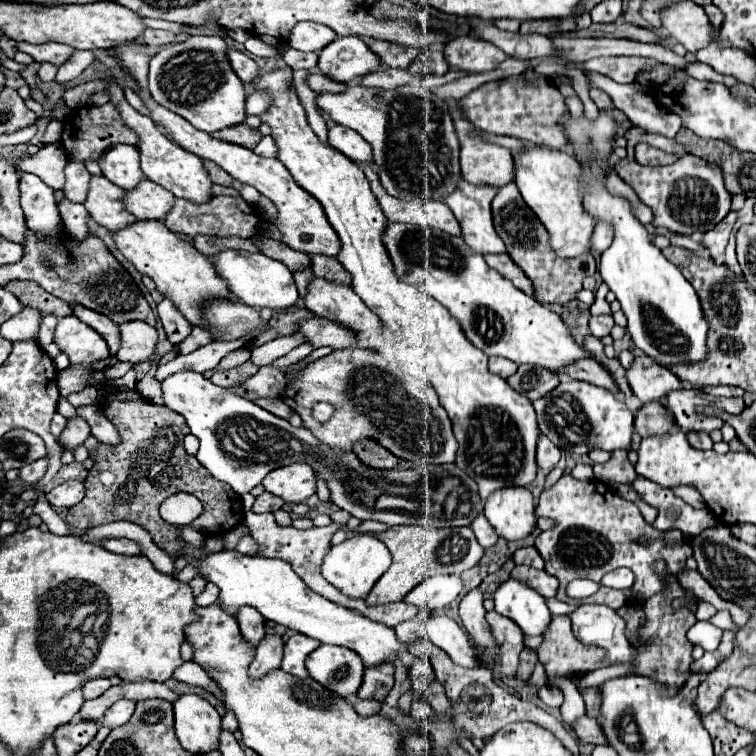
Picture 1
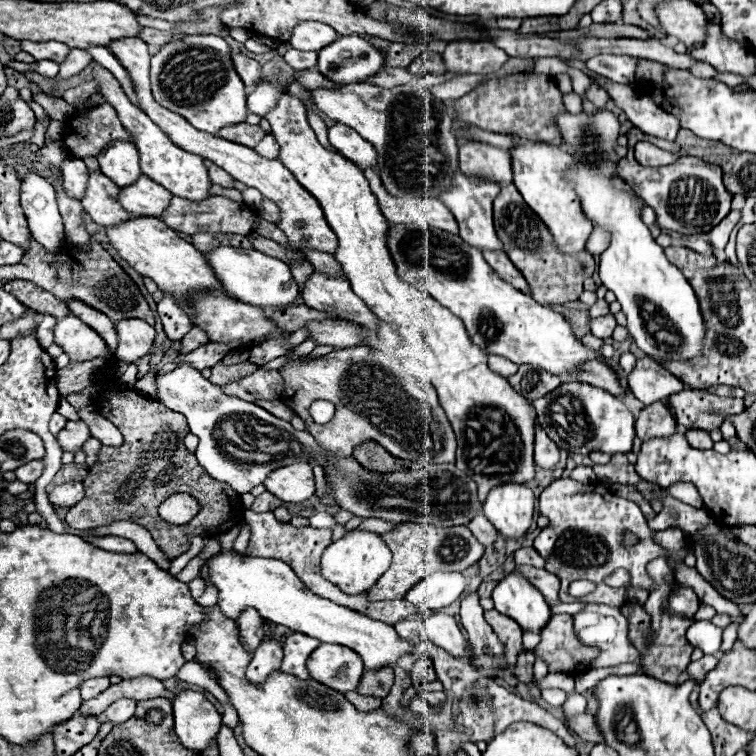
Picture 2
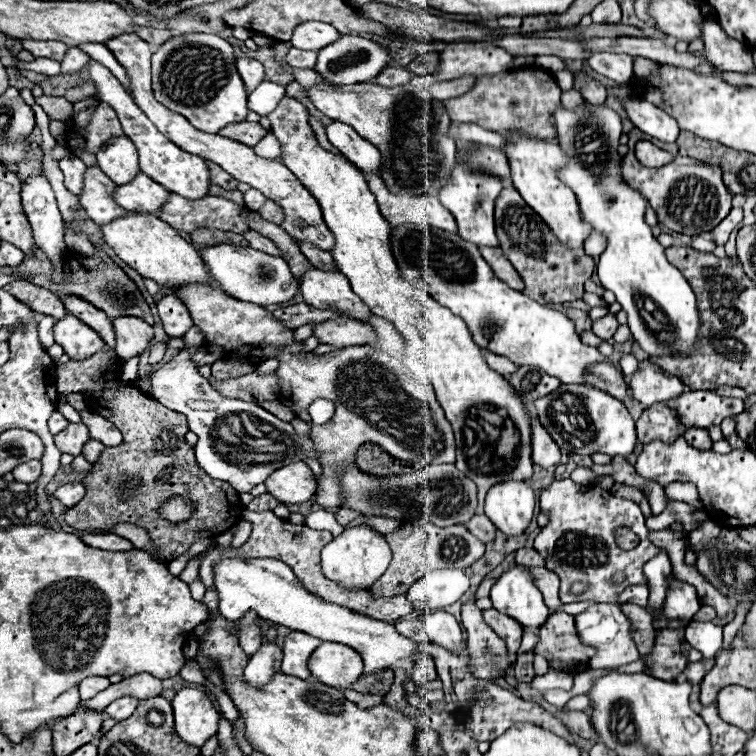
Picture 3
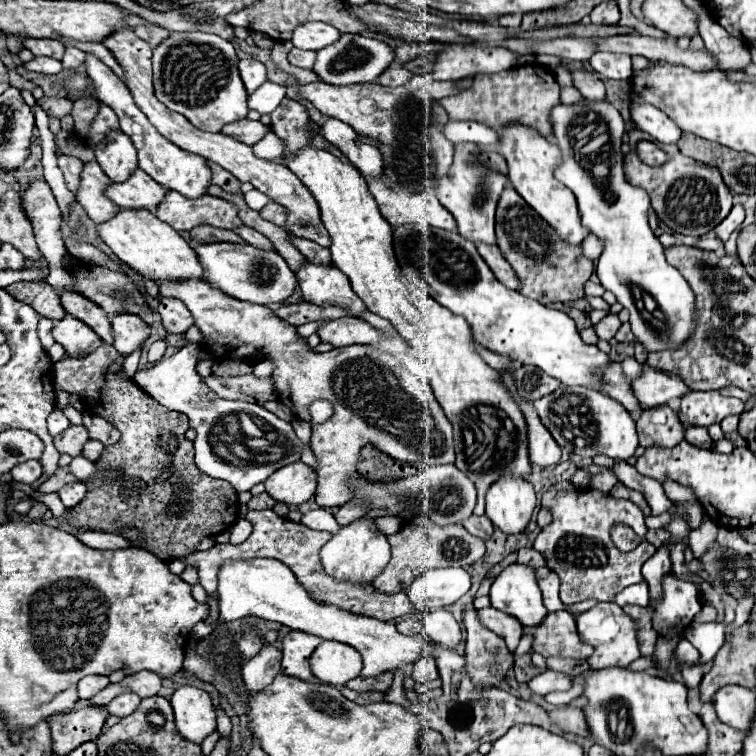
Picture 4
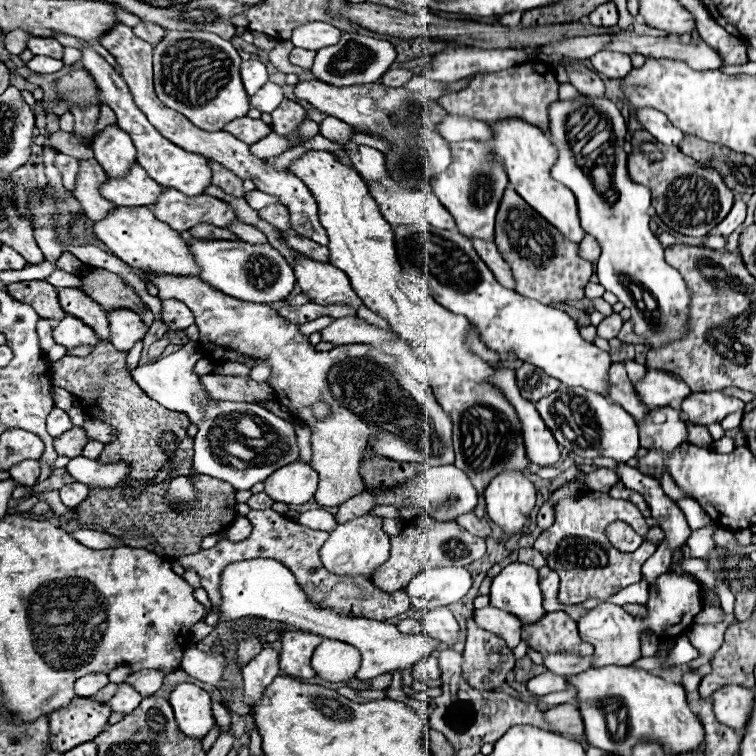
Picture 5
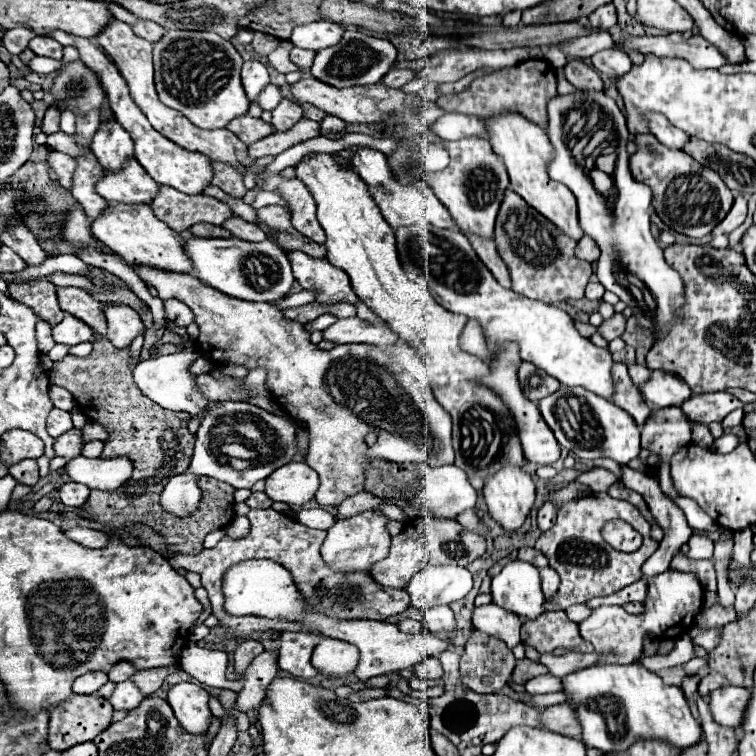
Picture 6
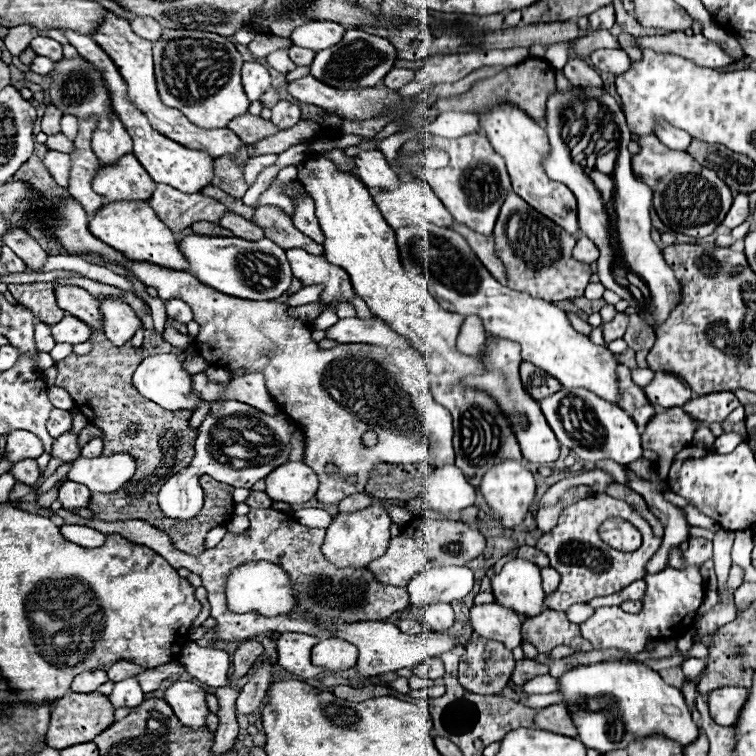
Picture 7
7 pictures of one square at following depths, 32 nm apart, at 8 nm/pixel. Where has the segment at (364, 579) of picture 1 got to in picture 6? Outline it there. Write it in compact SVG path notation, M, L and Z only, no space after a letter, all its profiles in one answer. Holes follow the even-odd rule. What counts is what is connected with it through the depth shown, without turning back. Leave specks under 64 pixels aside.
M376 508L354 514L350 518L340 518L334 522L334 526L328 530L328 536L322 544L322 558L326 564L330 564L334 570L370 570L370 564L382 560L390 548L390 534L386 530L388 518L378 512Z

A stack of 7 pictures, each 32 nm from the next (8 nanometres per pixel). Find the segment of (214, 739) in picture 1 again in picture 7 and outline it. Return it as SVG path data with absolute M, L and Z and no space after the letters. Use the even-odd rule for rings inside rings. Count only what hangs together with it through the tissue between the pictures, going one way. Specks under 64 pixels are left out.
M174 682L164 690L164 700L172 706L174 714L182 720L182 724L200 728L206 726L204 718L208 714L206 692L192 682Z

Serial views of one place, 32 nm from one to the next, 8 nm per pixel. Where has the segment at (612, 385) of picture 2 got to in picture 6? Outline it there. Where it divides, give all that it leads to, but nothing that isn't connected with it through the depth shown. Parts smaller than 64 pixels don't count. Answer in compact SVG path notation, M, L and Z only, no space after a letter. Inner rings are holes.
M618 362L614 366L614 386L616 386L614 404L620 406L622 410L626 410L636 420L638 426L644 426L644 422L652 414L652 408L642 398L642 392L638 392L638 386L632 384L632 380L628 376L628 368L622 362Z

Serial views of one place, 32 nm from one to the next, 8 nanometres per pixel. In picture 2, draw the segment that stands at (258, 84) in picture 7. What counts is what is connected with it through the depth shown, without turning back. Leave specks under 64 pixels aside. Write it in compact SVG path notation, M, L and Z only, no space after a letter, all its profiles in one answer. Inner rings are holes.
M232 54L232 60L234 60L236 72L240 74L242 82L246 84L246 90L252 92L258 86L258 82L262 80L262 66L256 60L246 58L242 54Z

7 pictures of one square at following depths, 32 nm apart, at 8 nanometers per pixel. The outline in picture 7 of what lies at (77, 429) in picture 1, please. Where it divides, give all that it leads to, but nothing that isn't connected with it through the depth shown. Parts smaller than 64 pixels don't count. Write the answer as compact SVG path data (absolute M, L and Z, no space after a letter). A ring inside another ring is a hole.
M66 432L66 436L58 436L58 440L54 440L52 444L52 458L58 458L62 462L72 462L80 456L80 448L78 448L78 434L74 432Z

